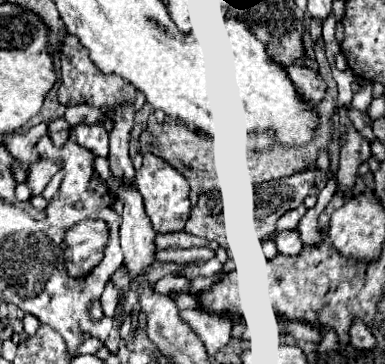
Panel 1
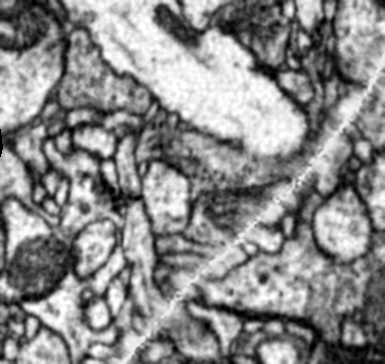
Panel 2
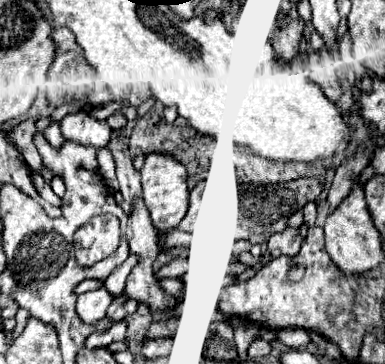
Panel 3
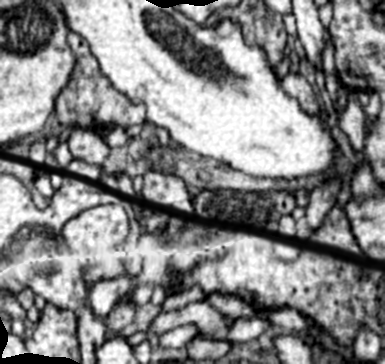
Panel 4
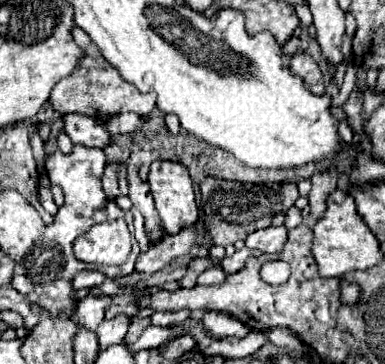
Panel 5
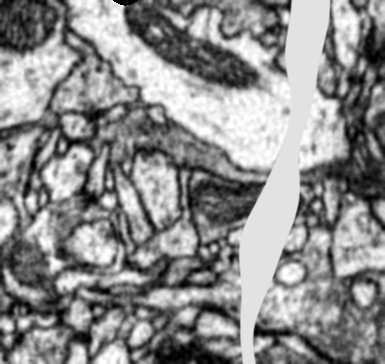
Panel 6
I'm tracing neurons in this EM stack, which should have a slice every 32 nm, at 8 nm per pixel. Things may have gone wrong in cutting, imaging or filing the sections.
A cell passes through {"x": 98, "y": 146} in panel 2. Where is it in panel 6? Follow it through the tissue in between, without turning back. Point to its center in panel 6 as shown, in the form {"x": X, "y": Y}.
{"x": 78, "y": 129}

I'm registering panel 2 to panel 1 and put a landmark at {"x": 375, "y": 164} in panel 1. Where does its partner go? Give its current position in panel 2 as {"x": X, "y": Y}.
{"x": 359, "y": 162}

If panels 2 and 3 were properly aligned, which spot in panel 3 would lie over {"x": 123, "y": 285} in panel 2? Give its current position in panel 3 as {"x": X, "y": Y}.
{"x": 123, "y": 276}

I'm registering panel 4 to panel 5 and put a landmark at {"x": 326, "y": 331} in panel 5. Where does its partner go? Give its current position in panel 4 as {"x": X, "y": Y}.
{"x": 339, "y": 315}

